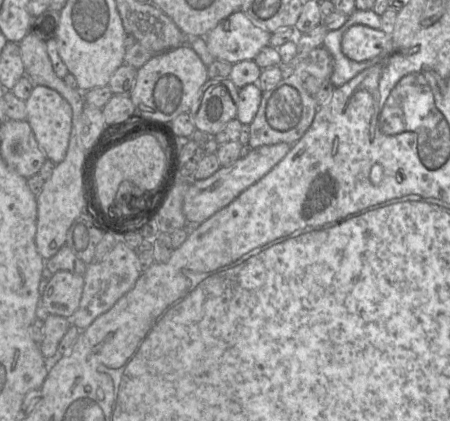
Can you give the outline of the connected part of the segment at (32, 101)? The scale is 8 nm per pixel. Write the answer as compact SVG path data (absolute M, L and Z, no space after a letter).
M35 85L26 100L27 121L47 159L60 163L72 131L72 108L56 90Z

